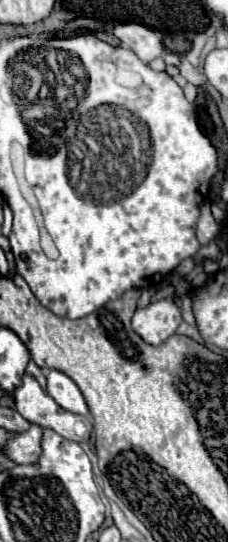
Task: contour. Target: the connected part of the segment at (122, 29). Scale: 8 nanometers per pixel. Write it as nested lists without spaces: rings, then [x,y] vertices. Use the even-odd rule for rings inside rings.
[[[136,22],[116,24],[112,34],[122,42],[122,46],[130,48],[144,62],[150,62],[164,52],[160,34],[156,30],[142,26],[142,24],[136,24]]]

